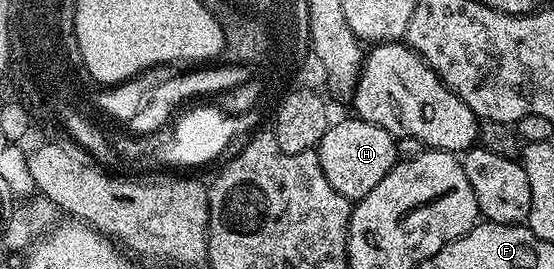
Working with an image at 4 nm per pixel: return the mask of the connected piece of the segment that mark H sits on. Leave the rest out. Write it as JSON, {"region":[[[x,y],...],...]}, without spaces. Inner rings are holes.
{"region":[[[350,116],[344,122],[332,121],[327,127],[325,136],[321,136],[317,147],[321,172],[325,172],[325,180],[341,192],[341,196],[358,200],[369,196],[387,173],[395,167],[395,135],[389,133],[364,118]]]}

